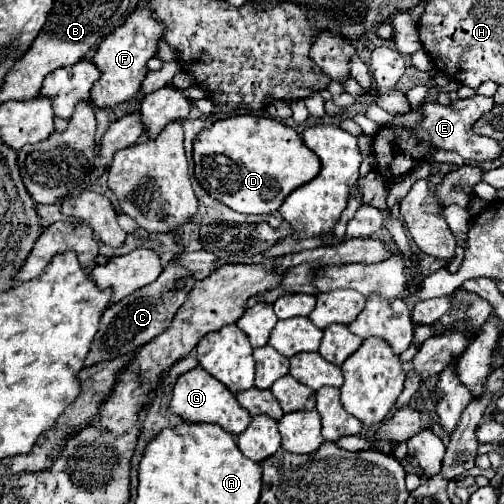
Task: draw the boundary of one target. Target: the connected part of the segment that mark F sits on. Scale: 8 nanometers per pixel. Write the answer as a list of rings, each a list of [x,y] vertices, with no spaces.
[[[144,4],[142,8],[132,12],[122,26],[114,28],[114,32],[108,34],[100,42],[96,54],[92,56],[92,62],[102,72],[100,80],[92,86],[92,92],[90,92],[90,100],[96,108],[114,108],[116,104],[122,104],[138,94],[140,84],[142,84],[144,76],[148,74],[146,62],[156,54],[158,42],[160,42],[164,30],[166,28],[150,16],[150,10]]]

